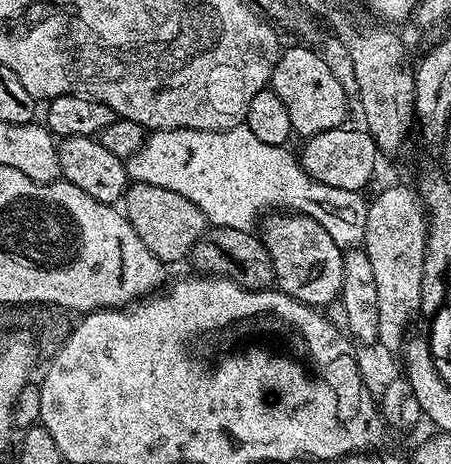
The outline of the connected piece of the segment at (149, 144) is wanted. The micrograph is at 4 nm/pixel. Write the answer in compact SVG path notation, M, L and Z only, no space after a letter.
M245 125L224 131L173 129L172 131L151 131L147 140L141 145L141 149L129 156L125 162L128 180L145 185L157 185L157 189L169 189L173 193L181 193L181 197L193 201L193 205L197 205L197 209L205 213L211 227L249 231L264 216L278 209L283 213L309 216L313 221L317 221L317 225L321 225L321 229L325 229L329 237L333 237L333 241L344 249L362 244L365 237L368 200L363 200L364 196L357 191L333 189L333 185L321 185L321 181L305 173L296 152L287 150L286 146L265 144Z

